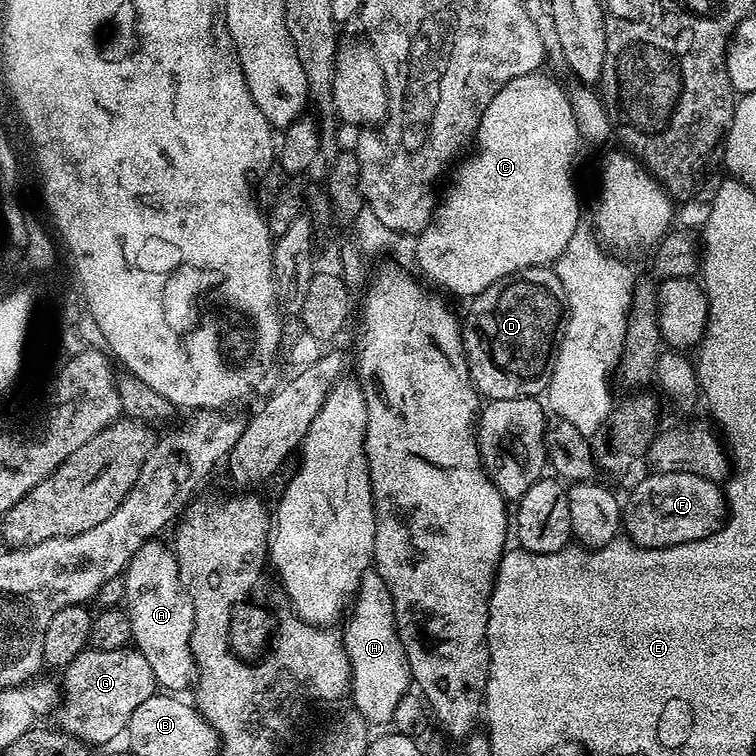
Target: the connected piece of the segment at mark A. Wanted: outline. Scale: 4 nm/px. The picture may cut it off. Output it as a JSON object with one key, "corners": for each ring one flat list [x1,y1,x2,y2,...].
{"corners":[[159,539,147,540,122,573,124,600,132,626,132,644,135,651,150,662,154,678,161,689,172,694,184,694,193,687,196,675,196,658,192,653,196,615,194,602,180,577,175,551]]}

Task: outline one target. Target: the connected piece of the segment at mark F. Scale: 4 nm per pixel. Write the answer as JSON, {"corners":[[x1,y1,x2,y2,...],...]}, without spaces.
{"corners":[[654,472,651,475,637,484,622,514,625,533,633,544,646,549,686,546,691,541,709,537,725,524,728,517,727,495,717,481,685,472]]}

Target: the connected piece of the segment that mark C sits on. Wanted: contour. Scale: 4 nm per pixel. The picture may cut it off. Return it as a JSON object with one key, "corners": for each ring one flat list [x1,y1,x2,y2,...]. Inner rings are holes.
{"corners":[[533,74,531,76,523,76,522,78,514,78,514,82,506,82,506,86,502,90,498,90,498,94,494,94,490,106,486,106,486,110,482,114,480,125,476,128,474,141,476,153,472,157,469,155,455,169,455,172,457,171,456,177,454,177,454,172,454,175,451,177,451,180,453,179,452,185,449,186,448,193,445,196,443,193,436,211,432,213,432,221,428,223,424,232,419,233,418,239,415,241,415,243,417,242,416,264,424,271,425,277,423,276,423,279,429,285,437,284,438,287,445,288,445,290,440,289,445,293,453,292,456,296,475,298,481,292,491,288,493,284,507,281,522,270,555,265,557,258,566,250,570,238,575,234,577,228,581,227,580,200,576,197,576,184,572,181,572,163,576,160,576,147,581,146,582,139,579,134,579,128,575,124,575,116,572,113,572,101,569,95,566,92,564,94,563,90,550,77,540,75]]}

